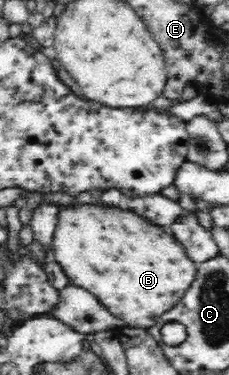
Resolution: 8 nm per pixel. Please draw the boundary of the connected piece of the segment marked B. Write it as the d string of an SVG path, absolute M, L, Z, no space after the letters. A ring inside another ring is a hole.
M89 203L66 206L60 209L59 221L54 231L52 251L54 259L64 270L71 285L91 291L115 317L131 327L148 329L157 323L159 317L175 307L197 273L197 263L187 257L183 244L175 241L159 225L149 222L131 210L118 206L105 207L102 203Z

